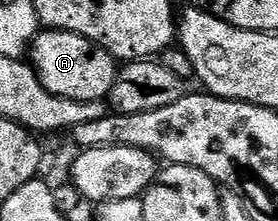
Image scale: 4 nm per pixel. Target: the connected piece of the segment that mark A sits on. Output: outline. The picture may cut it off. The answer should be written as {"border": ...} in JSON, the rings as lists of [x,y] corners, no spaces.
{"border":[[[44,28],[38,32],[29,48],[29,61],[39,81],[49,92],[78,101],[103,101],[110,98],[115,76],[120,70],[109,51],[64,29]]]}

